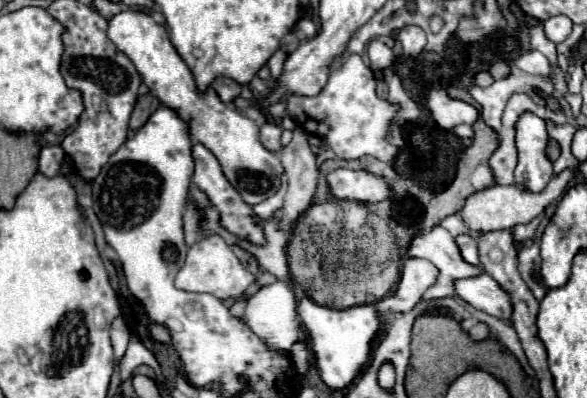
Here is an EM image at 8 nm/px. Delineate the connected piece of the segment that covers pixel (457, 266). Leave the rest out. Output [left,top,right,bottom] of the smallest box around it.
[408,226,482,300]

